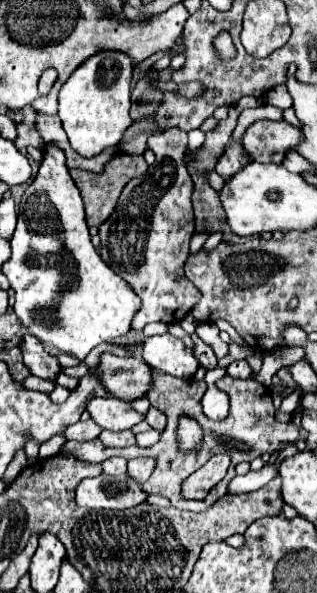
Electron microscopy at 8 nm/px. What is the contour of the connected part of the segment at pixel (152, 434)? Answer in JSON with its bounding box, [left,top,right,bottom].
[136,428,160,447]

